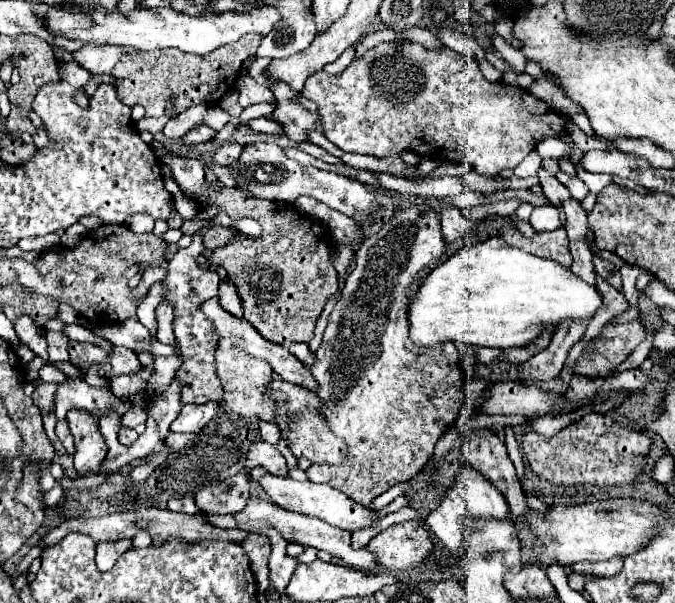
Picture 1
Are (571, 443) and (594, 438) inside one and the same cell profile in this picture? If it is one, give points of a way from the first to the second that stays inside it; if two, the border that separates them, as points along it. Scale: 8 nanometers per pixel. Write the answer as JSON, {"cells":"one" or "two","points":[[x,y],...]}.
{"cells":"one","points":[[573,435]]}

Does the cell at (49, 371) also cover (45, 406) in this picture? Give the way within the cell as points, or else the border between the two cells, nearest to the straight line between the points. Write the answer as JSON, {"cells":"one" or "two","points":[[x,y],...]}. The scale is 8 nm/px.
{"cells":"two","points":[[39,377],[42,380],[44,380],[44,382],[49,382],[57,385]]}

